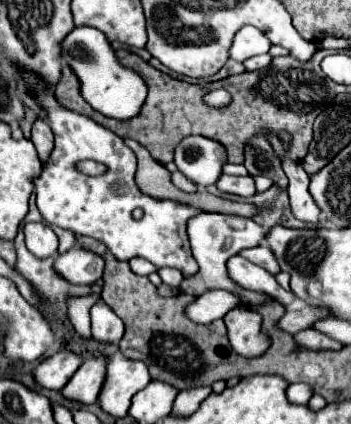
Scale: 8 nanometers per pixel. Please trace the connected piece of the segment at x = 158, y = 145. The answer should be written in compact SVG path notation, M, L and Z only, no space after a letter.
M119 49L119 51L115 51L119 63L123 67L137 71L137 75L141 75L141 79L145 81L145 85L149 89L147 99L145 99L145 107L141 107L137 119L119 121L119 119L109 119L109 117L101 115L99 111L93 111L93 107L89 107L89 103L85 103L85 99L81 97L81 83L77 81L77 75L73 75L73 69L69 69L67 65L63 67L63 77L55 87L55 97L57 97L57 101L61 101L61 107L91 117L95 123L111 129L113 133L117 133L123 139L129 137L129 139L139 141L153 155L153 159L163 165L173 161L175 147L181 143L181 139L185 139L189 135L207 135L211 139L217 139L219 143L225 143L227 161L243 163L245 139L249 139L249 135L253 137L261 129L269 131L271 145L279 157L283 157L283 147L277 141L277 133L289 131L293 135L293 145L287 155L299 163L305 159L307 151L309 151L309 143L313 139L313 121L325 107L325 103L321 103L321 99L325 99L325 95L331 95L331 87L329 87L329 83L325 83L327 79L323 77L323 71L321 71L321 59L329 53L331 51L319 49L313 55L313 59L305 61L305 63L301 63L299 59L293 59L291 55L279 57L279 59L275 57L271 61L271 65L261 71L251 71L251 73L245 71L239 75L229 75L227 79L217 81L217 85L221 85L221 89L227 89L231 93L233 101L227 107L209 107L203 101L203 97L211 91L209 89L211 85L193 85L187 81L173 79L167 73L161 73L155 67L151 67L149 63L145 63L135 53Z

